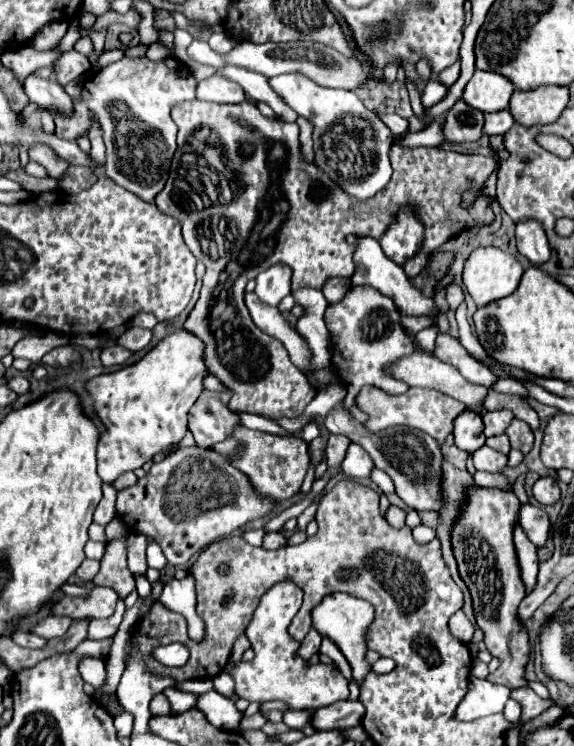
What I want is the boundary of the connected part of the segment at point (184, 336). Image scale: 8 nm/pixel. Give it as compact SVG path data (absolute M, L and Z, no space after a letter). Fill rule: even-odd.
M178 329L156 343L140 361L124 367L122 371L98 375L86 383L86 391L94 399L96 417L102 421L106 431L98 441L98 475L104 483L114 483L124 471L134 471L150 461L158 451L172 443L182 441L188 429L188 411L204 391L204 379L208 377L208 367L204 365L204 343L186 329Z

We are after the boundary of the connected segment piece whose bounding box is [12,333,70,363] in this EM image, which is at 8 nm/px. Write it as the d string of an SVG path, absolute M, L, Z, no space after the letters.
M46 333L46 335L34 335L34 337L24 337L20 339L14 349L12 355L20 357L20 359L28 359L32 363L40 363L42 357L46 353L50 353L50 349L56 349L60 345L66 345L70 339L64 339L58 333Z

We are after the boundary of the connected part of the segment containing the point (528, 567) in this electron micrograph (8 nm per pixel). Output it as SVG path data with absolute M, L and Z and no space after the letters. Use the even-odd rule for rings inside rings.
M514 525L514 545L518 553L518 565L520 565L520 575L526 587L526 593L530 593L536 585L536 575L538 575L538 557L536 557L536 547L534 543L528 541L526 533Z

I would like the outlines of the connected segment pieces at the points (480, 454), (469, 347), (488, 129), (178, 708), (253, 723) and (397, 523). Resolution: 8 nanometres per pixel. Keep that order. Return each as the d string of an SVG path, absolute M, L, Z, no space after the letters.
M480 447L478 451L472 453L474 459L474 467L478 471L488 471L488 473L500 473L506 467L506 455L498 453L490 447Z
M462 301L460 307L456 309L456 321L458 321L458 339L460 339L460 343L464 345L464 349L466 349L472 357L476 357L478 361L482 361L482 363L484 363L484 361L492 361L492 365L494 365L494 359L484 353L482 345L478 343L478 339L476 339L476 337L472 335L472 331L470 331L470 325L468 325L468 321L466 321L466 301Z
M496 111L484 115L484 133L488 135L504 135L514 125L510 111Z
M168 687L168 689L164 689L164 695L168 697L168 701L172 705L172 713L186 713L190 709L196 709L198 695L194 695L194 693L182 693L174 687Z
M256 713L256 715L252 715L252 717L244 717L242 721L240 721L240 729L262 729L264 725L268 723L268 719L266 719L266 715L264 713Z
M390 505L388 511L386 511L386 521L394 527L394 529L402 529L404 527L404 517L406 517L406 511L396 507L396 505Z

